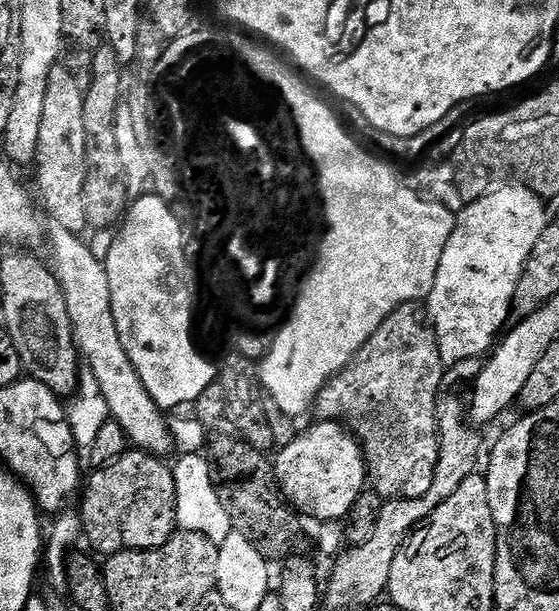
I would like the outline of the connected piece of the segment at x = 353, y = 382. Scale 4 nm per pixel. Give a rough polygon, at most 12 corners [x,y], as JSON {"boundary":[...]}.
{"boundary":[[402,305],[316,394],[381,500],[438,465],[446,379],[427,310]]}

